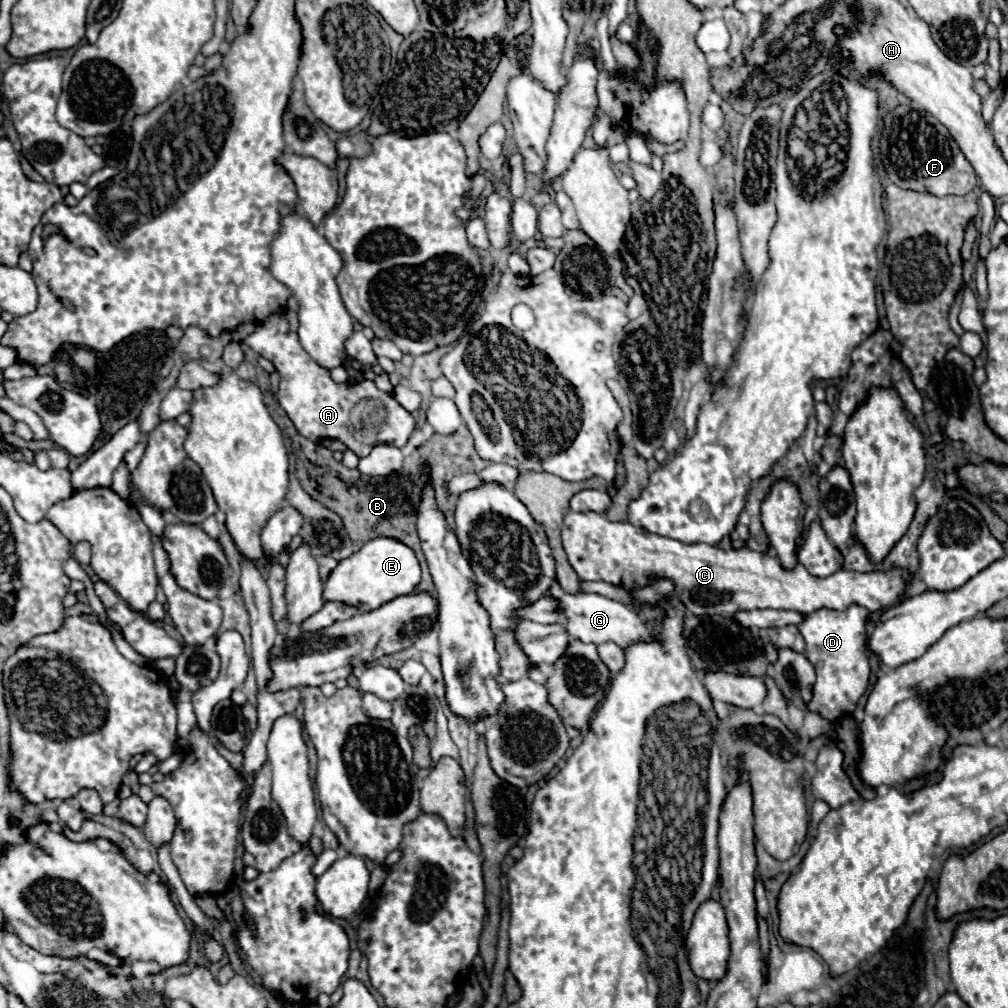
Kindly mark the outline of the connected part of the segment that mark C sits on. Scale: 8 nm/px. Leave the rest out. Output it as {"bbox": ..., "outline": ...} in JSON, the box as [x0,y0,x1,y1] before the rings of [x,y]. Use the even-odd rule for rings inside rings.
{"bbox":[562,511,904,615],"outline":[[[570,511],[564,515],[562,543],[572,569],[582,581],[642,587],[656,577],[670,577],[676,583],[676,593],[686,603],[688,613],[694,615],[732,615],[752,609],[810,613],[820,607],[846,609],[852,603],[858,603],[868,611],[878,611],[894,605],[904,593],[904,581],[894,573],[856,573],[842,569],[828,577],[812,577],[800,563],[792,571],[782,569],[772,547],[762,555],[748,547],[722,551],[704,543],[686,545],[676,539],[648,533],[628,521],[608,521],[606,515],[592,511]]]}

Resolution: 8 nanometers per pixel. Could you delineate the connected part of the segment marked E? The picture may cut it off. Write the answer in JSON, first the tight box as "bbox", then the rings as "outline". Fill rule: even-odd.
{"bbox":[324,537,420,611],"outline":[[[374,537],[362,545],[360,551],[342,559],[324,583],[324,597],[328,601],[342,601],[360,611],[374,611],[396,597],[410,595],[420,583],[420,563],[412,547],[392,537]]]}

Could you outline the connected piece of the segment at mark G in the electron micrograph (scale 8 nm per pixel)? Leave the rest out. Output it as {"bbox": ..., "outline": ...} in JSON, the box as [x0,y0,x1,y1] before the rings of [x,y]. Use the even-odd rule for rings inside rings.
{"bbox":[558,593,652,647],"outline":[[[562,593],[558,595],[558,611],[566,617],[566,631],[572,639],[580,639],[584,643],[604,643],[604,641],[614,641],[620,647],[628,647],[638,641],[648,641],[652,637],[652,631],[648,625],[624,603],[606,599],[602,595],[592,595],[592,593]]]}

